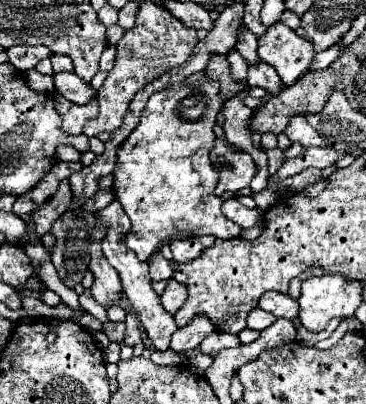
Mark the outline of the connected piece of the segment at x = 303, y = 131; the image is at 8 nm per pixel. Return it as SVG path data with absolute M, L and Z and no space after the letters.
M294 115L290 119L288 129L284 129L284 135L292 143L300 143L304 149L310 149L310 147L326 147L326 141L306 123L306 119L302 115Z

